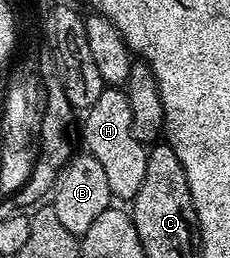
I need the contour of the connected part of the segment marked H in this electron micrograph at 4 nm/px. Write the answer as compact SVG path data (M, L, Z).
M103 87L100 98L96 98L96 102L92 102L92 106L85 109L83 118L80 120L80 128L82 124L82 144L85 151L92 158L96 158L96 162L100 162L100 166L104 169L104 174L108 177L108 190L111 197L118 202L133 201L134 196L140 190L140 186L144 186L144 170L146 169L146 153L147 145L141 144L136 138L136 134L132 134L132 106L128 106L128 98L122 88Z

